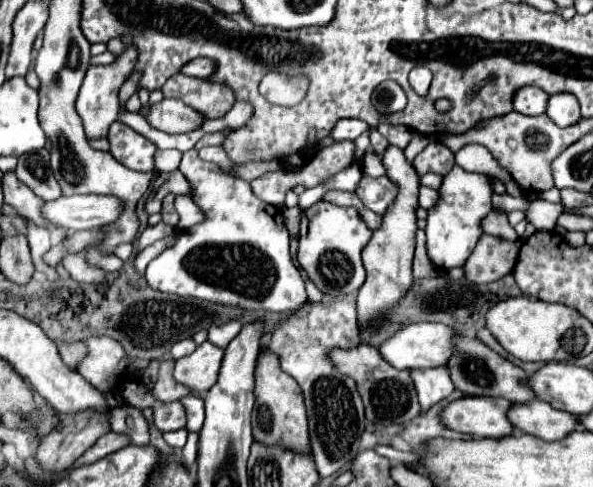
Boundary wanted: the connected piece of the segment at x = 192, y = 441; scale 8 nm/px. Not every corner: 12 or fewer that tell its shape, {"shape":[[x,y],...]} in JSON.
{"shape":[[189,433],[181,451],[181,463],[187,469],[197,459],[197,433]]}

